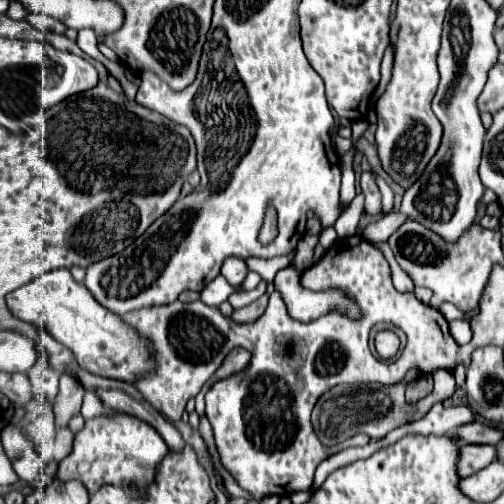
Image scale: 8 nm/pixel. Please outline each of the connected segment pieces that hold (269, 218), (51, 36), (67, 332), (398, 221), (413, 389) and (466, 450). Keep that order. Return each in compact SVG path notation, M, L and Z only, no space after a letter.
M270 207L264 215L264 223L262 223L262 231L260 231L260 239L264 243L270 243L274 237L278 235L278 225L276 225L276 211L274 207Z
M46 33L46 41L52 43L56 49L62 49L62 51L70 51L74 55L80 55L82 57L82 51L78 51L78 45L74 41L70 41L66 35L56 35L56 33Z
M66 269L42 273L38 279L6 295L6 305L16 319L34 323L38 329L46 329L56 341L66 345L80 367L92 375L132 383L154 365L150 359L150 343L124 325L120 317L96 303L88 289L82 283L76 283Z
M392 211L390 215L380 215L380 217L376 217L370 225L366 225L366 227L362 229L362 237L364 237L364 239L370 239L370 241L374 241L374 243L386 241L388 235L390 235L392 231L396 231L404 221L406 221L406 217L400 215L398 211Z
M422 375L420 379L416 379L414 383L408 385L406 389L406 401L408 403L416 403L422 397L426 397L432 391L432 377L430 375Z
M464 445L458 471L462 477L470 477L488 467L496 459L498 459L498 449L494 445Z

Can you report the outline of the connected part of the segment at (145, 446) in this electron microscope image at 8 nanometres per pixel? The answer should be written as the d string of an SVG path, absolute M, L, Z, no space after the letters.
M112 415L88 419L84 429L74 435L72 453L60 461L58 479L60 481L82 481L90 495L94 495L104 483L118 487L134 487L136 493L146 495L146 487L156 479L162 459L168 455L164 439L140 419L130 419L130 415Z

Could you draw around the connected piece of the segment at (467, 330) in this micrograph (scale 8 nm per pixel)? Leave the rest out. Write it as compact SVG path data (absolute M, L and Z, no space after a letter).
M455 320L450 322L449 330L450 333L452 333L452 337L456 339L458 345L466 345L466 343L470 343L470 339L472 339L472 330L466 321Z

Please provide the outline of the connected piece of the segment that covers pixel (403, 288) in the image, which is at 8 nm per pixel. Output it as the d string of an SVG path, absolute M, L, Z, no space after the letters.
M398 265L392 267L392 277L394 277L394 287L396 287L400 293L414 291L414 283L412 283L412 279L410 279L408 273L402 271Z

